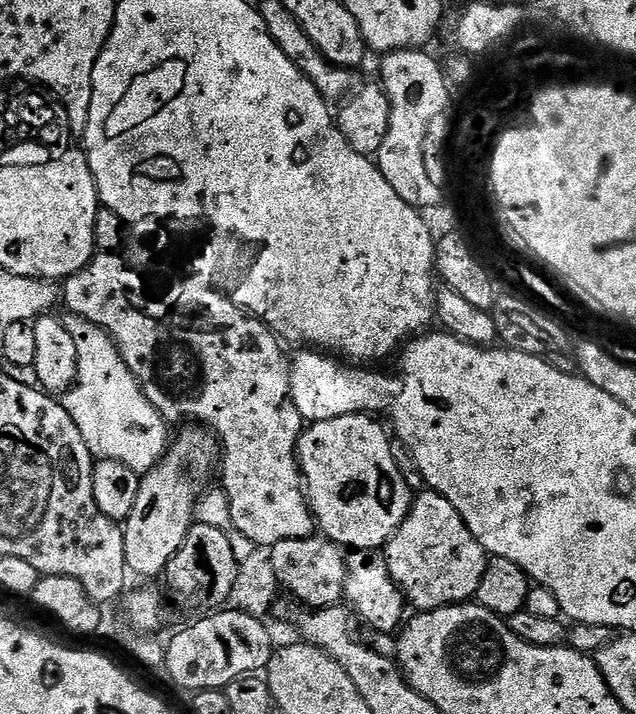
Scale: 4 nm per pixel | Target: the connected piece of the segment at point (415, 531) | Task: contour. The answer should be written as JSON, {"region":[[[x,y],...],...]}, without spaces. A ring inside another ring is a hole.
{"region":[[[424,490],[424,493],[417,495],[412,501],[412,509],[408,512],[408,517],[402,522],[402,526],[388,540],[382,555],[384,561],[388,563],[390,578],[400,587],[400,593],[404,595],[405,601],[409,605],[413,604],[413,609],[429,612],[435,608],[445,608],[448,604],[463,604],[471,601],[476,595],[479,584],[482,583],[482,574],[486,574],[486,566],[489,562],[489,555],[470,534],[462,514],[450,506],[442,494],[431,490]]]}

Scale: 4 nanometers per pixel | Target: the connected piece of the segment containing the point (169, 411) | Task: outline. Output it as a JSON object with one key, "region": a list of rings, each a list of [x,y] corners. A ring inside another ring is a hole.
{"region":[[[130,248],[118,252],[102,252],[93,256],[90,263],[78,274],[63,281],[62,304],[69,308],[67,311],[71,315],[80,316],[86,322],[94,322],[94,326],[106,332],[108,337],[116,343],[116,349],[122,354],[126,366],[130,366],[134,378],[140,384],[140,389],[153,406],[164,415],[169,425],[180,426],[192,421],[197,425],[207,426],[215,433],[219,447],[222,449],[222,472],[224,468],[222,487],[230,498],[232,524],[238,526],[238,530],[242,530],[242,534],[246,534],[246,538],[250,538],[250,542],[254,542],[257,549],[270,550],[278,542],[286,542],[290,538],[310,538],[317,531],[316,520],[312,516],[312,507],[308,504],[304,491],[304,478],[300,475],[300,461],[296,458],[296,447],[300,436],[304,433],[306,421],[302,418],[302,414],[298,414],[298,406],[294,404],[292,397],[292,366],[289,353],[284,353],[285,345],[281,343],[276,333],[271,332],[257,316],[251,316],[247,310],[230,302],[230,298],[217,292],[212,285],[201,280],[200,277],[185,274],[181,280],[176,280],[175,270],[167,268],[162,261],[156,260],[155,251],[152,253],[144,248]]]}

